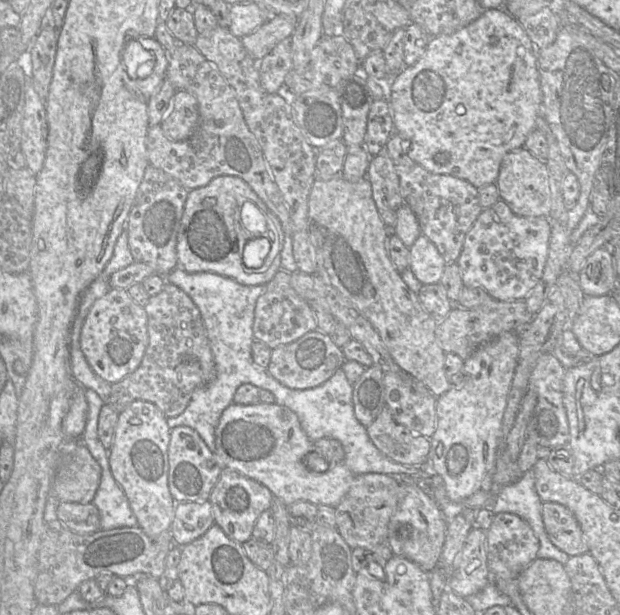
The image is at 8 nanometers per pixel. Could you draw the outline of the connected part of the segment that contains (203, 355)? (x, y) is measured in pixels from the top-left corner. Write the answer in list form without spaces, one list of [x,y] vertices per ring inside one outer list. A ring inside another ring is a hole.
[[[165,283],[162,290],[150,296],[144,306],[147,314],[148,346],[138,368],[119,382],[111,384],[111,393],[106,404],[122,412],[135,400],[144,400],[156,405],[163,414],[177,417],[188,406],[195,389],[211,382],[216,376],[215,362],[201,313],[192,299],[179,287]]]

